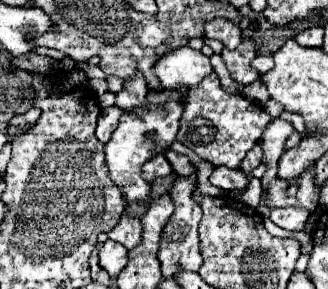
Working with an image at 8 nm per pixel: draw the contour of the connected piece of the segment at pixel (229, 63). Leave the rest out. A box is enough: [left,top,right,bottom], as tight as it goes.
[222,40,260,86]

